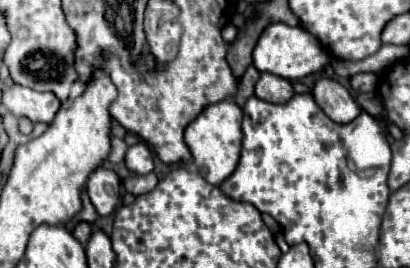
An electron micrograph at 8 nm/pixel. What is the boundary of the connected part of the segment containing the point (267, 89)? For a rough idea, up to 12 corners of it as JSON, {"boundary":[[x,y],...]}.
{"boundary":[[261,74],[255,96],[283,104],[293,98],[289,80]]}

